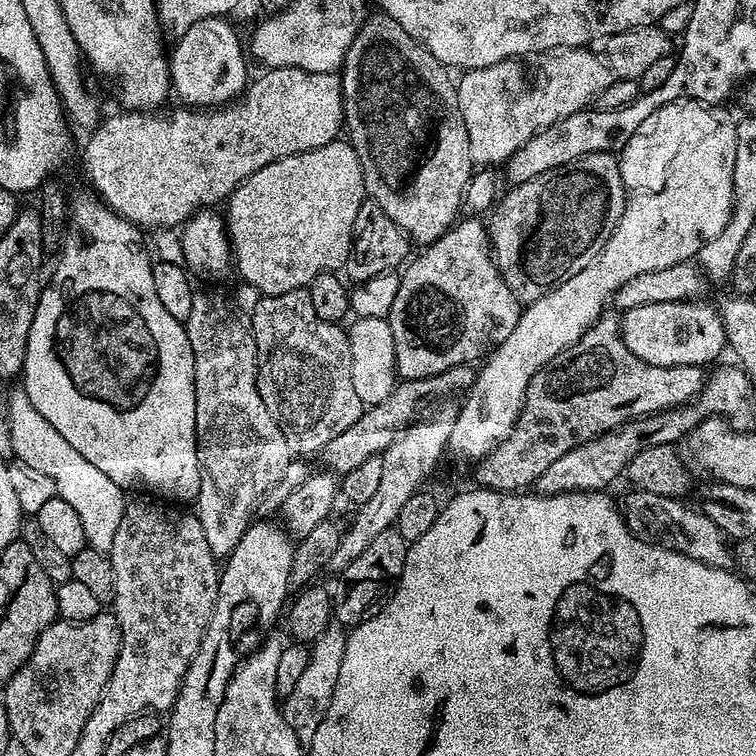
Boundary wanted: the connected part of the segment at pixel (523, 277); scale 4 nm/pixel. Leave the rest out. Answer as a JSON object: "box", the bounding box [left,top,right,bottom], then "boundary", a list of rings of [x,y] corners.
{"box":[487,152,624,302],"boundary":[[[611,152],[586,154],[566,166],[546,170],[538,174],[538,178],[530,178],[530,182],[509,187],[499,197],[491,213],[492,224],[490,220],[487,229],[498,270],[517,300],[531,302],[542,298],[550,294],[550,290],[562,286],[562,282],[574,278],[578,270],[586,270],[586,266],[598,258],[606,242],[610,242],[610,234],[614,234],[622,218],[624,198],[620,162]]]}

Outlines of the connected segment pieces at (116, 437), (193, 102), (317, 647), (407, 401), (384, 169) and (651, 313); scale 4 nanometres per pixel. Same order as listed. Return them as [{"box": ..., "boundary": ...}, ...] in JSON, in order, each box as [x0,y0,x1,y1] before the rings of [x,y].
[{"box":[22,190,200,502],"boundary":[[[84,190],[80,197],[71,201],[68,209],[68,227],[64,234],[64,247],[59,253],[60,261],[52,272],[52,277],[47,277],[46,283],[40,289],[38,306],[34,310],[34,322],[30,326],[30,338],[26,342],[26,358],[22,383],[30,402],[34,402],[34,410],[86,458],[86,462],[98,466],[110,482],[119,488],[131,490],[136,494],[151,494],[156,498],[163,498],[168,502],[188,500],[194,502],[198,498],[200,489],[200,467],[196,453],[196,415],[194,414],[194,350],[190,350],[190,338],[186,334],[184,325],[174,314],[169,314],[158,299],[154,290],[154,274],[152,273],[153,257],[144,249],[140,241],[141,229],[122,218],[117,212],[112,212],[99,196],[91,191]]]},{"box":[168,16,250,110],"boundary":[[[211,16],[194,22],[179,33],[176,49],[171,49],[168,69],[172,75],[171,91],[181,105],[197,110],[211,110],[231,104],[244,95],[250,83],[248,64],[244,61],[246,48],[240,45],[240,36],[228,25],[227,19]]]},{"box":[283,622,348,746],"boundary":[[[332,622],[325,632],[310,644],[306,671],[303,672],[302,678],[298,678],[294,690],[290,690],[290,694],[283,697],[284,720],[290,730],[294,730],[300,744],[307,746],[312,743],[314,733],[326,718],[326,710],[330,710],[330,698],[334,698],[334,682],[338,682],[338,670],[342,666],[342,654],[346,654],[347,641],[348,632],[345,625]]]},{"box":[322,364,477,478],"boundary":[[[459,364],[437,376],[425,380],[400,380],[390,394],[390,398],[377,404],[367,405],[366,411],[360,415],[358,422],[347,430],[342,430],[338,438],[330,438],[330,442],[322,450],[323,466],[329,473],[343,478],[350,470],[362,466],[366,458],[374,458],[388,449],[398,437],[409,427],[408,424],[416,416],[416,411],[427,402],[431,396],[448,396],[451,392],[467,390],[476,380],[477,369],[472,364]]]},{"box":[341,14,474,246],"boundary":[[[384,14],[384,16],[369,15],[360,27],[350,50],[344,56],[342,65],[341,84],[344,87],[346,139],[354,146],[354,150],[358,154],[358,162],[362,162],[362,178],[364,179],[364,191],[367,199],[371,203],[382,206],[382,210],[386,210],[390,219],[408,235],[409,241],[416,243],[417,240],[420,246],[434,243],[438,238],[446,235],[453,224],[457,223],[458,217],[461,215],[461,213],[459,214],[460,208],[462,212],[466,204],[468,183],[471,182],[474,175],[470,134],[466,130],[466,122],[462,118],[462,110],[458,102],[457,81],[454,76],[452,80],[452,76],[453,73],[445,68],[442,62],[438,62],[438,58],[434,58],[434,54],[430,54],[430,50],[426,50],[426,46],[422,46],[413,36],[406,34],[406,30],[402,30],[402,26],[398,26],[398,22],[394,22],[394,18],[390,14]]]},{"box":[620,300,726,366],"boundary":[[[679,300],[627,309],[620,318],[620,336],[626,342],[630,354],[642,358],[642,362],[650,362],[654,366],[686,366],[687,364],[708,366],[711,360],[719,358],[720,351],[725,351],[726,341],[719,311],[713,305],[711,308],[704,303],[708,302]]]}]

